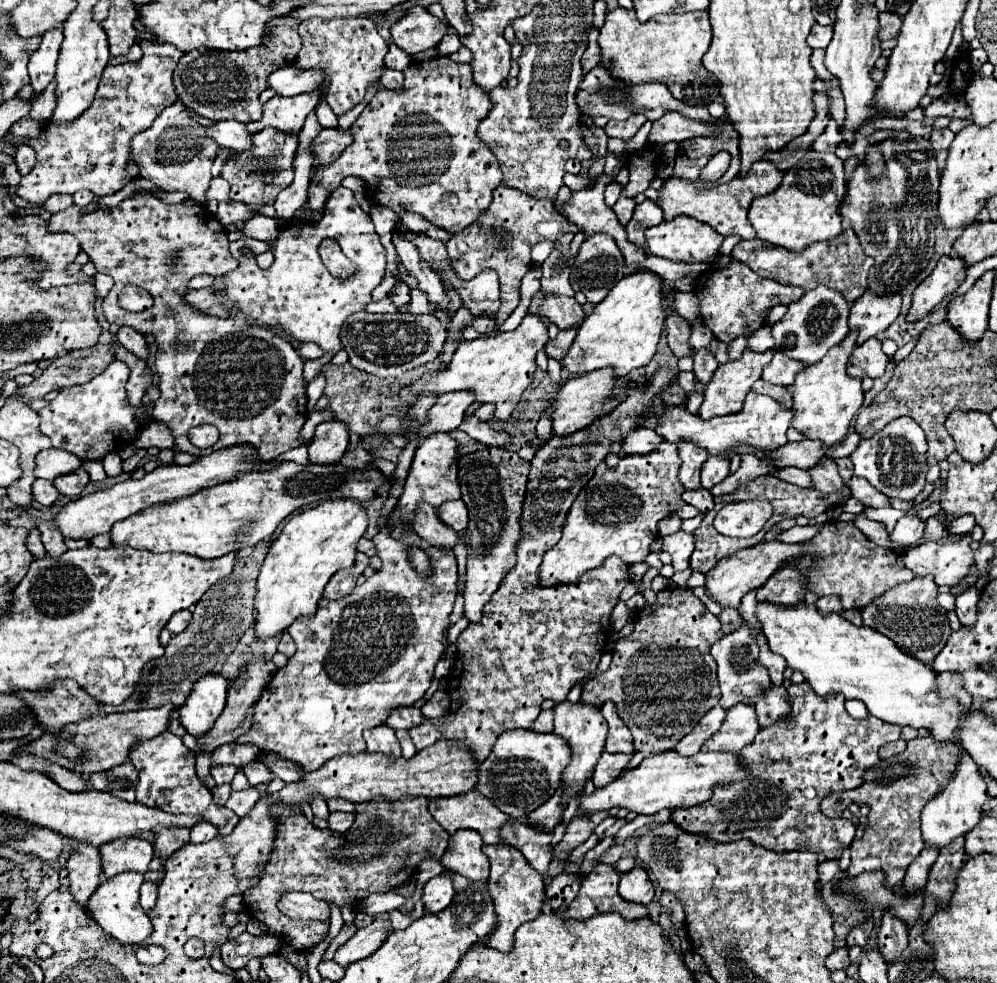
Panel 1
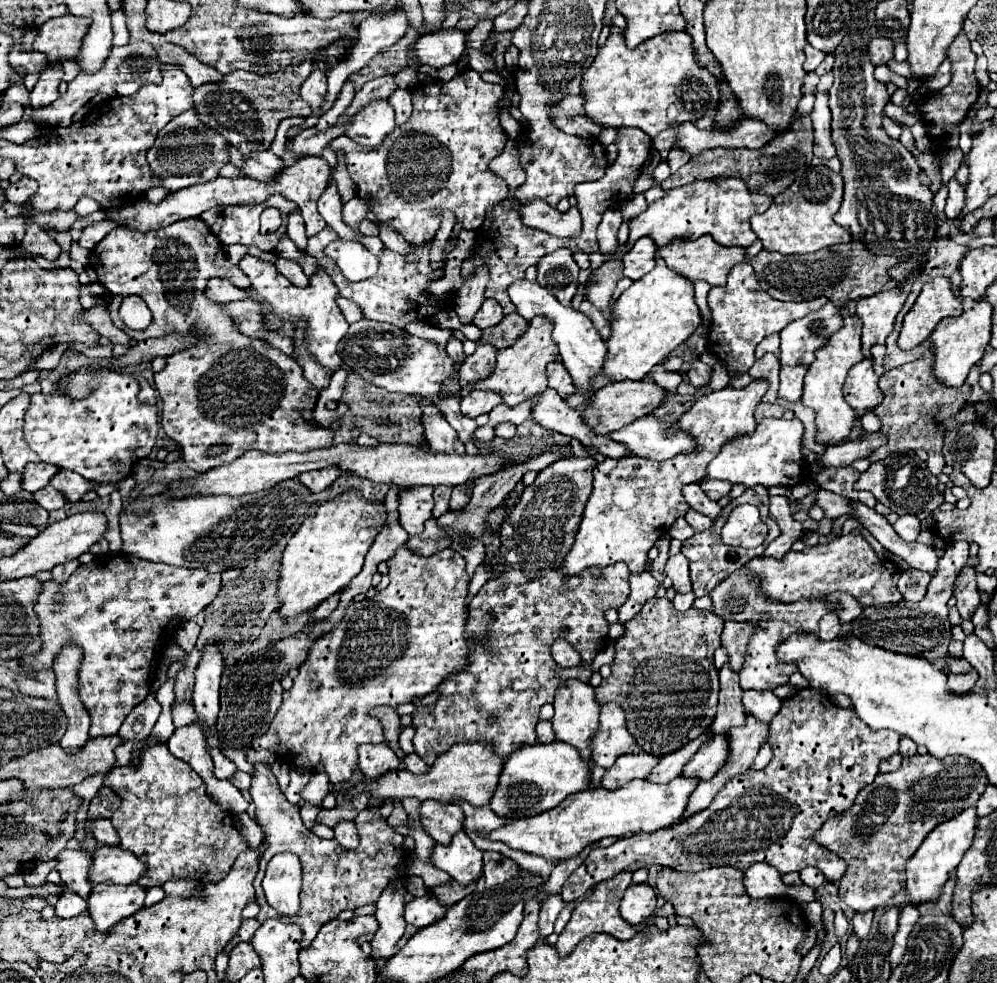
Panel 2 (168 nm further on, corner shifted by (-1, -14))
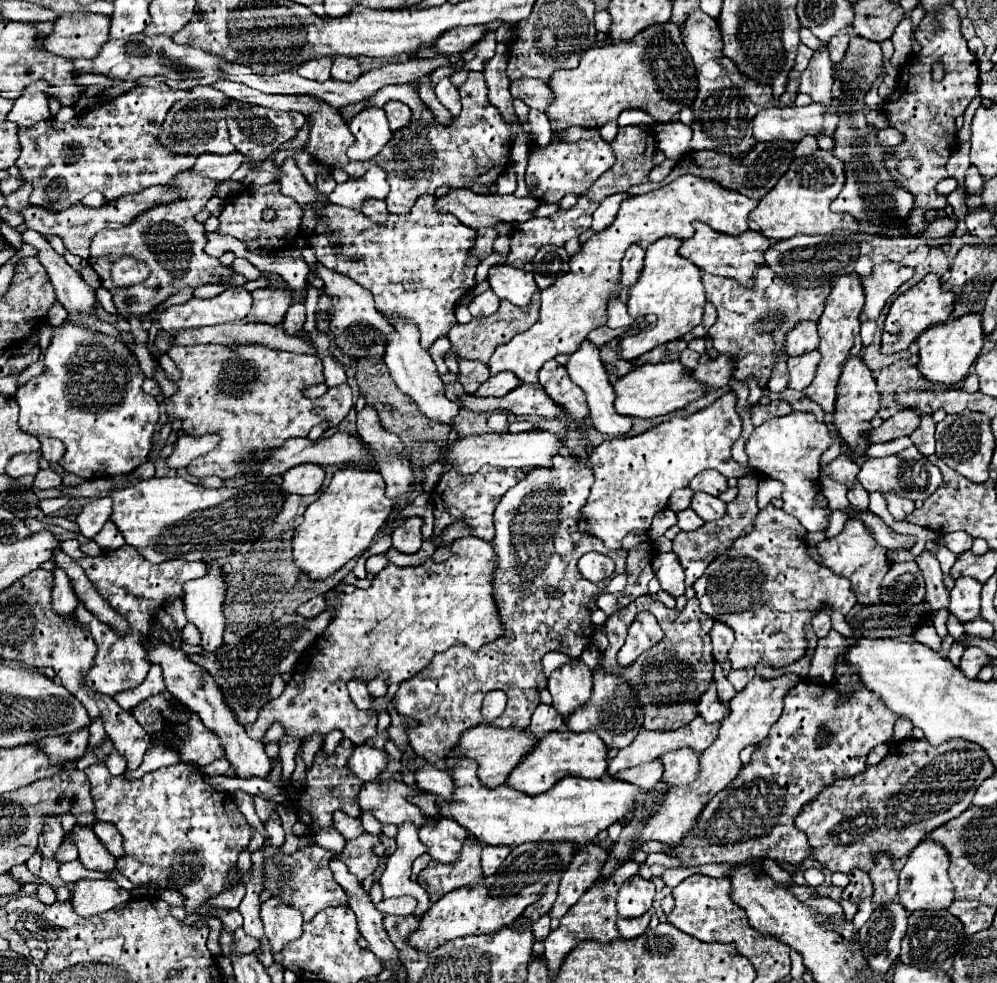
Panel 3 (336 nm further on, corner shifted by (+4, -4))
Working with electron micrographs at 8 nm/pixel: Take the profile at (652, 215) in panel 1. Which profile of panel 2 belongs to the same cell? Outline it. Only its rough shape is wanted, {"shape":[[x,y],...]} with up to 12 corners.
{"shape":[[639,238],[623,256],[623,274],[639,280],[655,268],[655,242]]}

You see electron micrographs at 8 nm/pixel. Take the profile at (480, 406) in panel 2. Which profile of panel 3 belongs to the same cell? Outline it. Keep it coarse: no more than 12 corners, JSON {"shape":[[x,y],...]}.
{"shape":[[514,372],[486,380],[476,396],[506,396],[522,386]]}

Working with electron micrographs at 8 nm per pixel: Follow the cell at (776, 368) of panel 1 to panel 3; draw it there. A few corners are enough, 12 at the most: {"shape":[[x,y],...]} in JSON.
{"shape":[[820,352],[788,358],[788,388],[804,390],[814,380]]}

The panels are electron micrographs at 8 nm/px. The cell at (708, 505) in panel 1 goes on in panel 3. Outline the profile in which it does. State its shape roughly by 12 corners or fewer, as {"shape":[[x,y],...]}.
{"shape":[[694,510],[678,512],[680,530],[690,532],[704,526]]}

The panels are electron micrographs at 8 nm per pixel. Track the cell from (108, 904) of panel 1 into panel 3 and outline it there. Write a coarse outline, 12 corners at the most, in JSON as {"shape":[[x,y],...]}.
{"shape":[[78,880],[72,906],[94,916],[130,900],[114,880]]}

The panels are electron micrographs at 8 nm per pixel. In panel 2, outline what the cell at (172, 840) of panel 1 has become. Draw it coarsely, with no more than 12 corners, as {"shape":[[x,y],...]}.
{"shape":[[165,744],[113,768],[139,884],[219,880],[247,842]]}

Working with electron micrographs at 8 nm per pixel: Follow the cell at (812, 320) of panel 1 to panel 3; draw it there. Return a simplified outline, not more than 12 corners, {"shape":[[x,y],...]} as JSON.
{"shape":[[798,322],[786,334],[788,356],[818,348],[814,322]]}

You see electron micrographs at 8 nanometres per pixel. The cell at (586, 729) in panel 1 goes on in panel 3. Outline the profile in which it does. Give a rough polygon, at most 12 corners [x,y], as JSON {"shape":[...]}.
{"shape":[[580,660],[548,678],[554,708],[568,718],[592,694],[592,670]]}

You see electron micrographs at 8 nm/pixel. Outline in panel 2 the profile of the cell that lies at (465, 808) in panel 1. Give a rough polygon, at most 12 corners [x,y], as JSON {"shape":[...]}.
{"shape":[[421,804],[419,816],[431,838],[447,846],[465,830],[457,804]]}

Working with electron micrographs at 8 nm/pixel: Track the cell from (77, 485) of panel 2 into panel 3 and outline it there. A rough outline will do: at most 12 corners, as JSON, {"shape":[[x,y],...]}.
{"shape":[[40,436],[42,456],[52,464],[60,462],[64,444]]}

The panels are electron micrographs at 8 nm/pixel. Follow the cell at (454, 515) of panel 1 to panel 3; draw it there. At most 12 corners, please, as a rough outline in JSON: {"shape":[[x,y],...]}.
{"shape":[[408,518],[392,532],[392,548],[404,554],[420,550],[422,520]]}

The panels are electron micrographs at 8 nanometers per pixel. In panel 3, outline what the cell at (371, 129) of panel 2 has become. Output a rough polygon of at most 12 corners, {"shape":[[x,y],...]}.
{"shape":[[366,108],[348,124],[350,160],[370,160],[390,142],[382,108]]}

